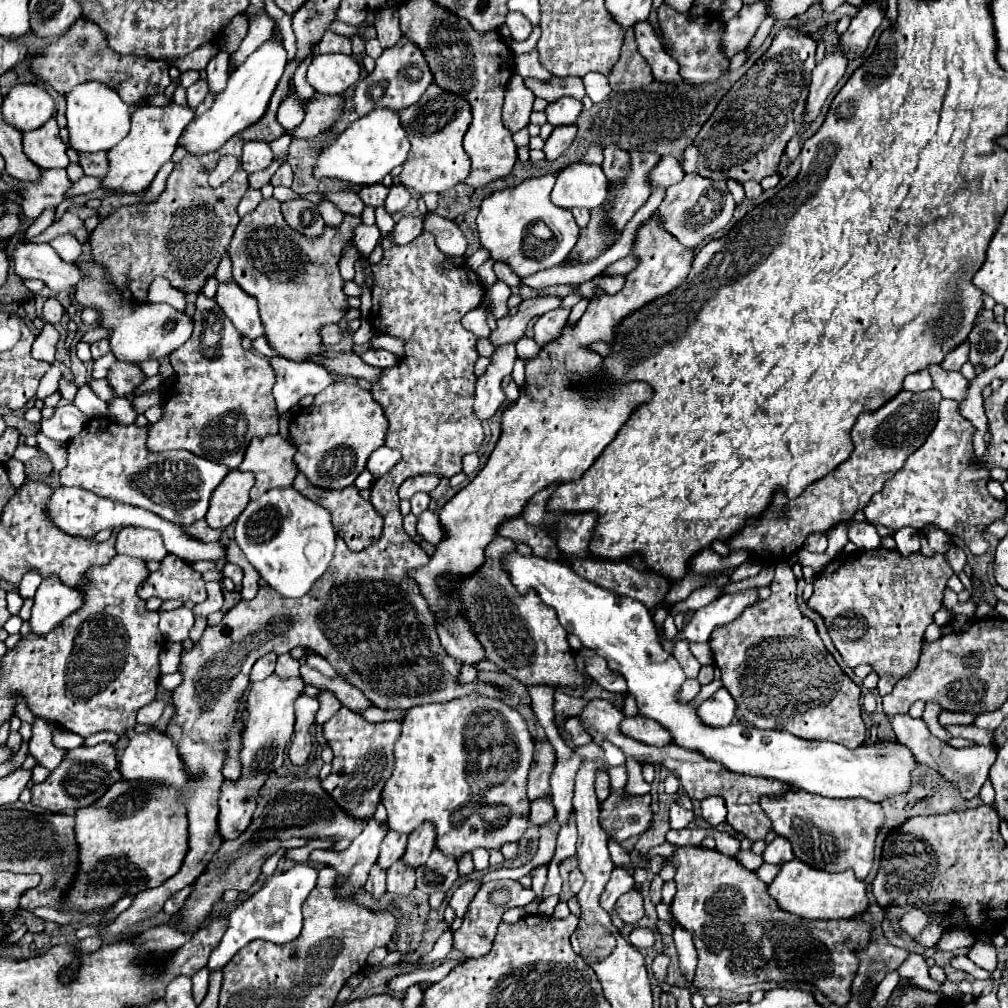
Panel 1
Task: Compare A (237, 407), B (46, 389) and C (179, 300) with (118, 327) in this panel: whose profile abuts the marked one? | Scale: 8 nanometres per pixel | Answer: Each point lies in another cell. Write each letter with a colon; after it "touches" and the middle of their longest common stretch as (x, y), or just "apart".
A: touches (185, 341)
B: apart
C: touches (168, 305)

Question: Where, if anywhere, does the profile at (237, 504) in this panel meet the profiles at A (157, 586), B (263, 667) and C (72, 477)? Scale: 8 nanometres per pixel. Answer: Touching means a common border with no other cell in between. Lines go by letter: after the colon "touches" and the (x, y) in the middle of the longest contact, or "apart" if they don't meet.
A: apart
B: apart
C: touches (214, 490)

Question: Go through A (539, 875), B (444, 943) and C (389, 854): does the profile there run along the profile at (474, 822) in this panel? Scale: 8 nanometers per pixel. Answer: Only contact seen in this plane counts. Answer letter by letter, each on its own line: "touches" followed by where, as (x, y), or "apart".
A: apart
B: apart
C: touches (397, 832)

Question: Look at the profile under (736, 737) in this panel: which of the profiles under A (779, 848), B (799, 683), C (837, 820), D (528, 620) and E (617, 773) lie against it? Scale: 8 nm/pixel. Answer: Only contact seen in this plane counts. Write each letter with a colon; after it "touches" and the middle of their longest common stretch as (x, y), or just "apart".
A: apart
B: touches (800, 737)
C: touches (837, 798)
D: touches (529, 592)
E: apart

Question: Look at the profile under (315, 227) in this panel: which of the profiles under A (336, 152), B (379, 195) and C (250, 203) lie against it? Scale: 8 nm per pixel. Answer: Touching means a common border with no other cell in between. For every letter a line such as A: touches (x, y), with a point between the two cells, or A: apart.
A: apart
B: apart
C: apart

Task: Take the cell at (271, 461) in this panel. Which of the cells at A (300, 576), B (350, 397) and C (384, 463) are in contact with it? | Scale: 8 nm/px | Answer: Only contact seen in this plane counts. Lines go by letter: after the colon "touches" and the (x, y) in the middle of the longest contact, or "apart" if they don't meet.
A: touches (268, 490)
B: touches (294, 456)
C: apart

